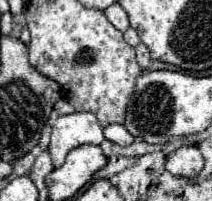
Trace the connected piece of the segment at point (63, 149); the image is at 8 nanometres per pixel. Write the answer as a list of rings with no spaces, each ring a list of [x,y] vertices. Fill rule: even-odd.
[[[73,112],[63,114],[53,124],[49,154],[53,166],[59,168],[65,162],[69,150],[83,146],[83,144],[101,144],[103,142],[103,128],[99,126],[97,118],[91,112]]]

